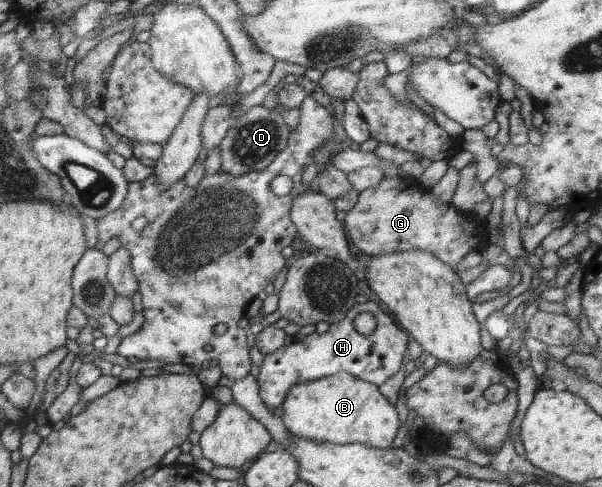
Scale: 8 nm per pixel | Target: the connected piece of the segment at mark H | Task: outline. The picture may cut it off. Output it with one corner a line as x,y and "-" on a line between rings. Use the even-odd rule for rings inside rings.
374,301
355,303
353,308
348,310
346,317
342,318
341,322
332,324
327,332
319,334
315,331
301,339
295,337
289,346
284,344
264,355
259,377
256,378
259,396
268,407
279,407
285,402
285,396
293,384
339,373
351,374
379,388
400,370
410,340
410,335
396,326
393,319
-
362,312
370,312
376,318
375,330
368,336
359,334
353,324
353,319

